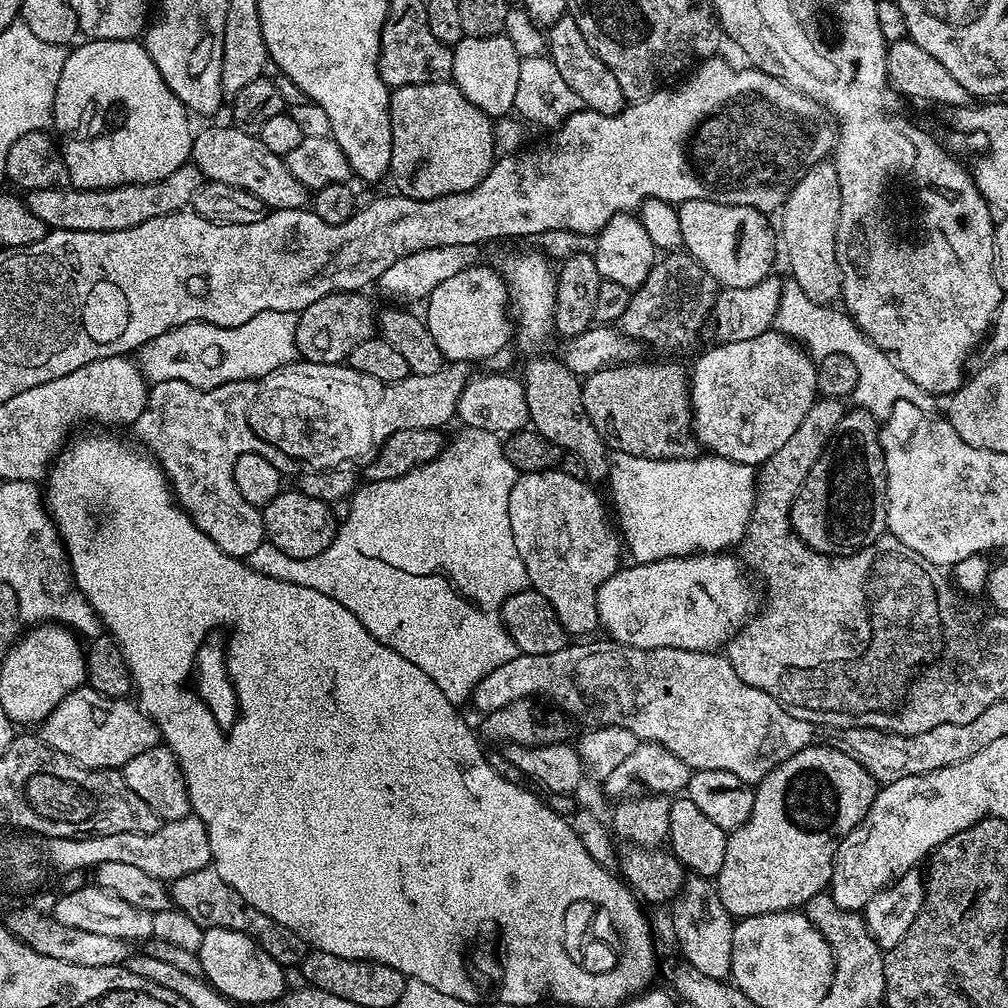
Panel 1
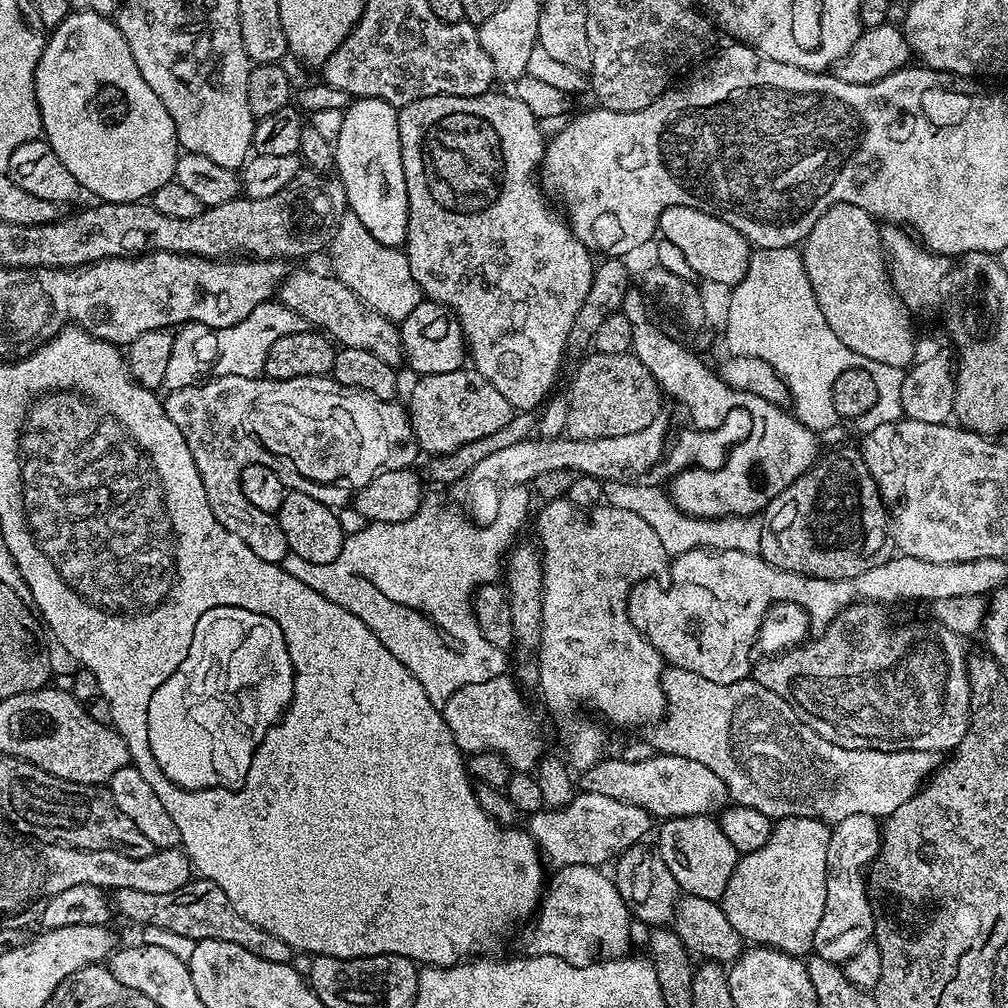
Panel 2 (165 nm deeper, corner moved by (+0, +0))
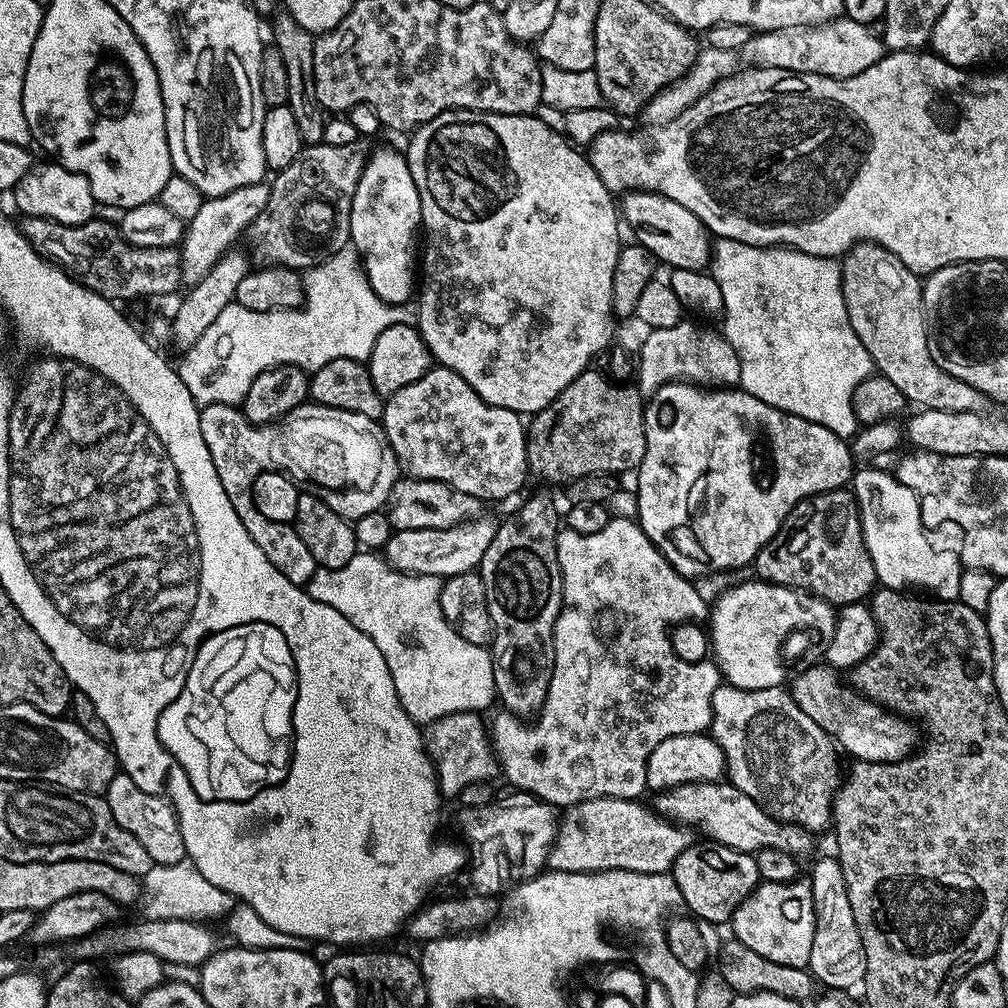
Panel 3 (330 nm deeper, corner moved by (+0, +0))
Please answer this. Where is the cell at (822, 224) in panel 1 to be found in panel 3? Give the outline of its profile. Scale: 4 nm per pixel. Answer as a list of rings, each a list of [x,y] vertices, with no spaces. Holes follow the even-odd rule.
[[[871,242],[856,244],[851,248],[842,260],[842,294],[847,313],[850,314],[850,326],[854,326],[854,332],[858,334],[862,346],[866,346],[875,371],[890,378],[890,382],[894,382],[894,386],[902,390],[905,401],[912,403],[913,400],[921,409],[951,412],[984,412],[986,406],[989,407],[990,401],[987,396],[974,390],[974,386],[946,374],[946,370],[942,370],[942,366],[938,366],[934,358],[930,358],[921,277],[911,272],[894,254],[890,254],[890,250]]]

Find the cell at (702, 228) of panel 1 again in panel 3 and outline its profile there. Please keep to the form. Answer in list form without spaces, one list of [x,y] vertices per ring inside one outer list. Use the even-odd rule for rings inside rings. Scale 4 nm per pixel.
[[[626,192],[618,204],[619,211],[622,213],[622,220],[625,225],[632,227],[635,243],[642,245],[647,252],[652,253],[653,257],[661,265],[668,264],[669,269],[681,268],[682,270],[705,271],[709,267],[712,259],[713,241],[710,239],[708,227],[698,219],[686,206],[681,206],[674,202],[674,198],[666,198],[657,192]]]

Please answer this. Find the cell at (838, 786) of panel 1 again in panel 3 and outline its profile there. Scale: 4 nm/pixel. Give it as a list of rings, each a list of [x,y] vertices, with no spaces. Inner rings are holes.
[[[797,878],[789,884],[763,881],[742,902],[730,921],[731,935],[753,952],[779,966],[807,968],[810,946],[814,946],[814,902],[812,886],[807,879]]]

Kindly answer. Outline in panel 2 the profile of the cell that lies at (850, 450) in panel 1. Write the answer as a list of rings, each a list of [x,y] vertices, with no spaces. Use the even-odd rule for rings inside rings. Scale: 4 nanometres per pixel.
[[[852,448],[845,452],[821,455],[808,472],[803,474],[778,498],[774,498],[762,516],[760,526],[760,551],[758,555],[770,566],[810,578],[841,580],[866,574],[893,555],[890,543],[890,512],[886,501],[876,487],[863,455]]]

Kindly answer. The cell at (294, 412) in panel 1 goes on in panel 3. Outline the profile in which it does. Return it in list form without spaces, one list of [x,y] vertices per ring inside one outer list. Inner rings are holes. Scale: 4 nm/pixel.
[[[305,402],[280,419],[273,420],[271,424],[252,424],[237,405],[206,404],[200,408],[200,425],[202,438],[206,438],[206,450],[210,450],[210,458],[214,462],[214,470],[218,470],[218,478],[222,478],[222,486],[226,494],[234,510],[238,510],[238,518],[242,518],[242,526],[246,526],[250,538],[258,542],[258,550],[266,554],[269,565],[286,574],[290,582],[301,586],[307,585],[308,579],[318,570],[314,554],[306,550],[306,542],[302,542],[302,538],[292,524],[270,522],[270,518],[258,514],[252,501],[254,478],[258,478],[258,474],[263,472],[283,472],[295,484],[302,486],[303,491],[322,498],[326,506],[330,506],[330,510],[334,510],[349,522],[355,522],[366,514],[381,511],[387,505],[390,490],[401,475],[396,455],[384,438],[381,421],[366,418],[366,414],[338,410],[334,406]]]

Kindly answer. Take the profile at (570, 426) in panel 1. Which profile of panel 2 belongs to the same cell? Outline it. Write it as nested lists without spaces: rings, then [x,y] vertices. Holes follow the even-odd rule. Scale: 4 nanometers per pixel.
[[[499,90],[484,92],[480,96],[431,96],[418,102],[410,102],[399,109],[398,138],[402,146],[402,174],[406,174],[408,199],[406,259],[413,280],[427,299],[444,305],[454,313],[455,319],[460,321],[466,352],[475,372],[482,374],[482,378],[486,378],[486,382],[490,382],[490,386],[494,386],[494,390],[498,390],[498,394],[502,394],[502,398],[506,398],[506,402],[510,402],[516,412],[539,409],[556,388],[554,386],[556,375],[560,372],[560,359],[568,348],[570,326],[574,326],[574,318],[582,302],[586,302],[586,293],[590,290],[594,271],[593,253],[572,233],[567,219],[563,215],[555,216],[544,201],[546,193],[538,183],[538,173],[540,165],[544,163],[546,139],[540,132],[539,119],[515,95]]]

